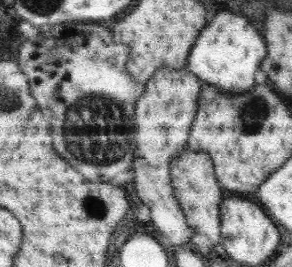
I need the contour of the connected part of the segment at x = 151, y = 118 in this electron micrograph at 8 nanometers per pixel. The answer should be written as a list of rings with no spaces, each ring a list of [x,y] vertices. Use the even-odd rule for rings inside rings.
[[[163,67],[153,72],[149,82],[145,85],[144,93],[136,102],[135,109],[135,152],[131,171],[133,172],[133,184],[137,196],[145,206],[149,206],[151,222],[157,228],[157,235],[161,236],[165,242],[171,242],[175,248],[189,244],[195,233],[187,224],[187,220],[177,199],[175,198],[174,188],[171,184],[169,174],[169,164],[175,160],[183,150],[187,148],[188,136],[197,114],[197,101],[199,101],[199,92],[203,83],[193,73],[184,68]]]

